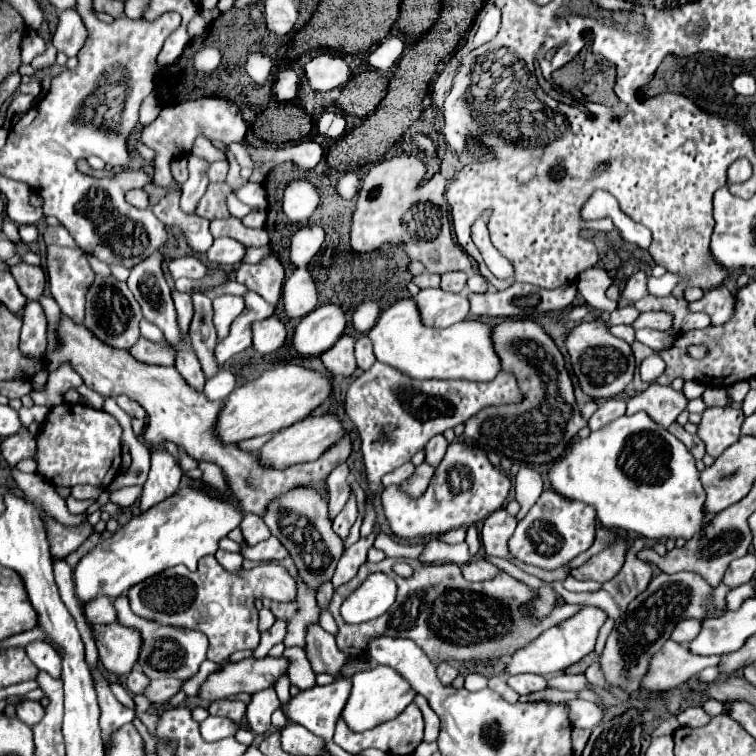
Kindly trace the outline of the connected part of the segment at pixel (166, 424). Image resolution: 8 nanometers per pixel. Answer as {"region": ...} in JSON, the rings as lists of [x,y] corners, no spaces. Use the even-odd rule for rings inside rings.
{"region":[[[64,315],[58,327],[58,335],[60,335],[60,349],[46,355],[46,371],[54,371],[62,361],[70,361],[74,369],[78,369],[78,375],[84,379],[84,385],[88,389],[104,397],[126,395],[138,401],[148,413],[148,427],[144,431],[146,443],[158,447],[162,445],[162,441],[170,439],[176,445],[184,447],[192,459],[212,461],[220,465],[228,489],[238,501],[242,501],[244,511],[264,517],[270,501],[282,497],[284,493],[296,487],[314,487],[322,495],[322,499],[328,501],[326,477],[334,467],[338,467],[342,461],[348,459],[350,455],[348,437],[342,439],[340,445],[334,445],[334,449],[328,449],[322,455],[322,459],[312,463],[292,465],[286,469],[274,469],[262,465],[262,461],[252,451],[242,451],[238,443],[222,443],[222,439],[216,435],[216,423],[224,407],[224,401],[210,401],[204,393],[186,385],[186,381],[182,381],[182,375],[174,367],[148,365],[136,361],[126,349],[114,349],[112,345],[102,343],[84,325],[74,325],[74,321],[70,321]]]}

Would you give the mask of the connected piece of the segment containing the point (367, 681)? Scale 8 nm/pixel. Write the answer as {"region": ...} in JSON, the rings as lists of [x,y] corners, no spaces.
{"region":[[[376,665],[374,669],[356,673],[352,677],[352,695],[350,695],[350,701],[346,703],[346,709],[342,711],[342,717],[346,719],[346,725],[352,731],[360,733],[360,731],[372,729],[382,721],[390,721],[398,717],[414,701],[416,695],[418,691],[414,691],[412,685],[396,669],[386,665]]]}

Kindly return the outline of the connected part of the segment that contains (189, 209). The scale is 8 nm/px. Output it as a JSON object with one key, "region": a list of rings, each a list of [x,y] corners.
{"region":[[[188,155],[188,171],[190,177],[186,181],[186,185],[182,185],[182,211],[186,213],[194,213],[198,201],[202,199],[206,187],[208,187],[208,167],[210,161],[198,157],[198,155]]]}

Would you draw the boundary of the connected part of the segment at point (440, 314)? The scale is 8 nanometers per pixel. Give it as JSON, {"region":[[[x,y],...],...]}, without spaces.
{"region":[[[422,289],[416,297],[426,327],[450,327],[468,317],[468,299],[444,289]]]}

